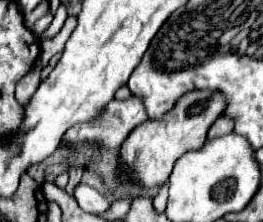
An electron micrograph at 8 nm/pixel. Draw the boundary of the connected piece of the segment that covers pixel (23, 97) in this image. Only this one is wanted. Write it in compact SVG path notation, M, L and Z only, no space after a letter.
M34 67L18 85L16 85L16 99L20 105L28 105L28 101L32 99L34 91L40 85L40 69Z

